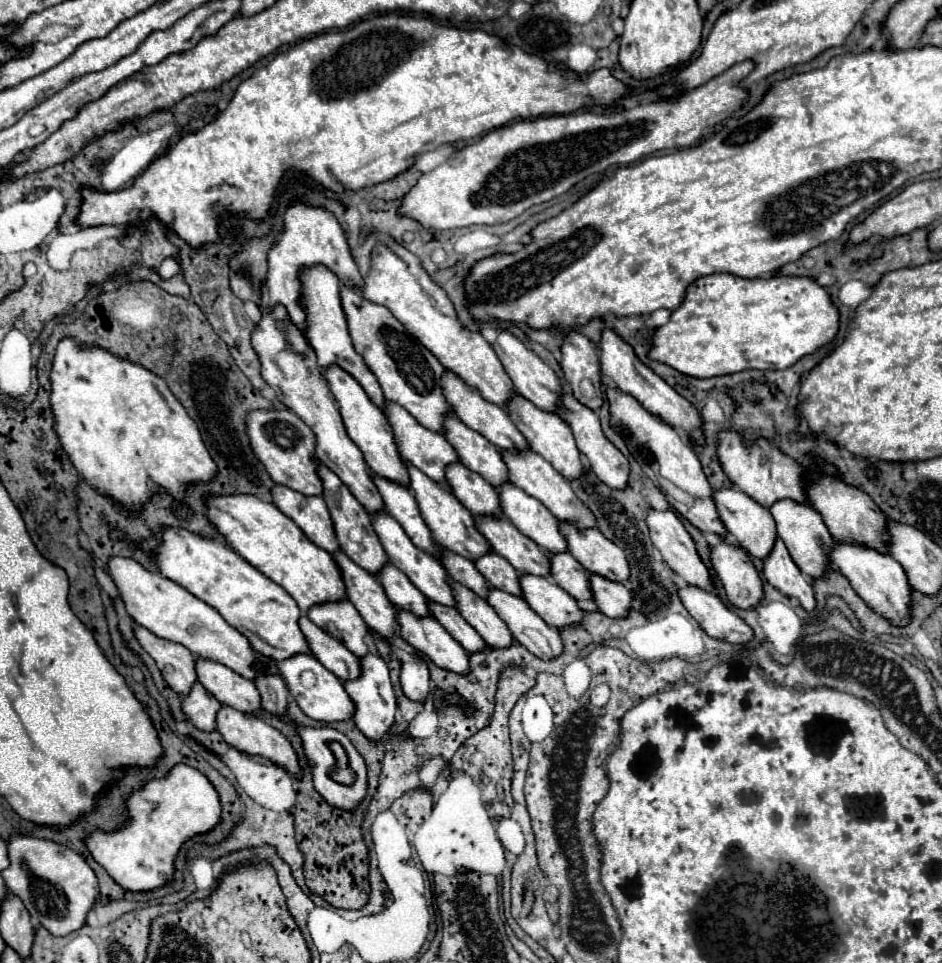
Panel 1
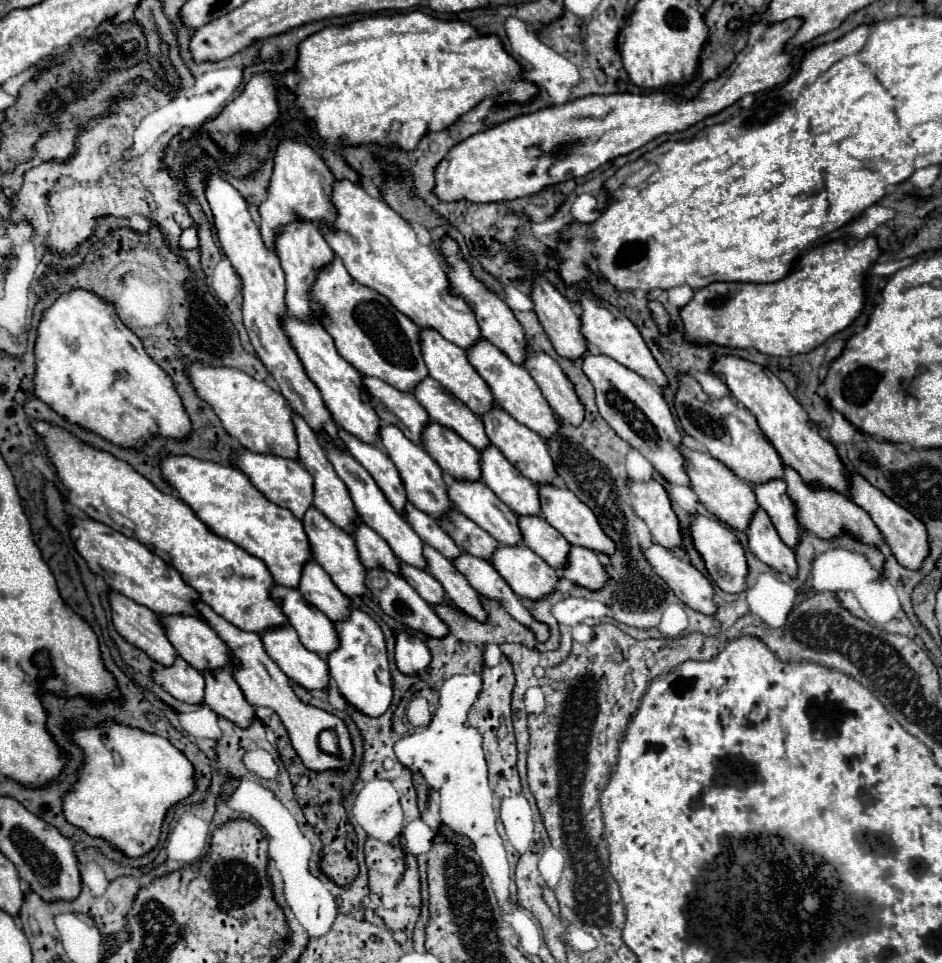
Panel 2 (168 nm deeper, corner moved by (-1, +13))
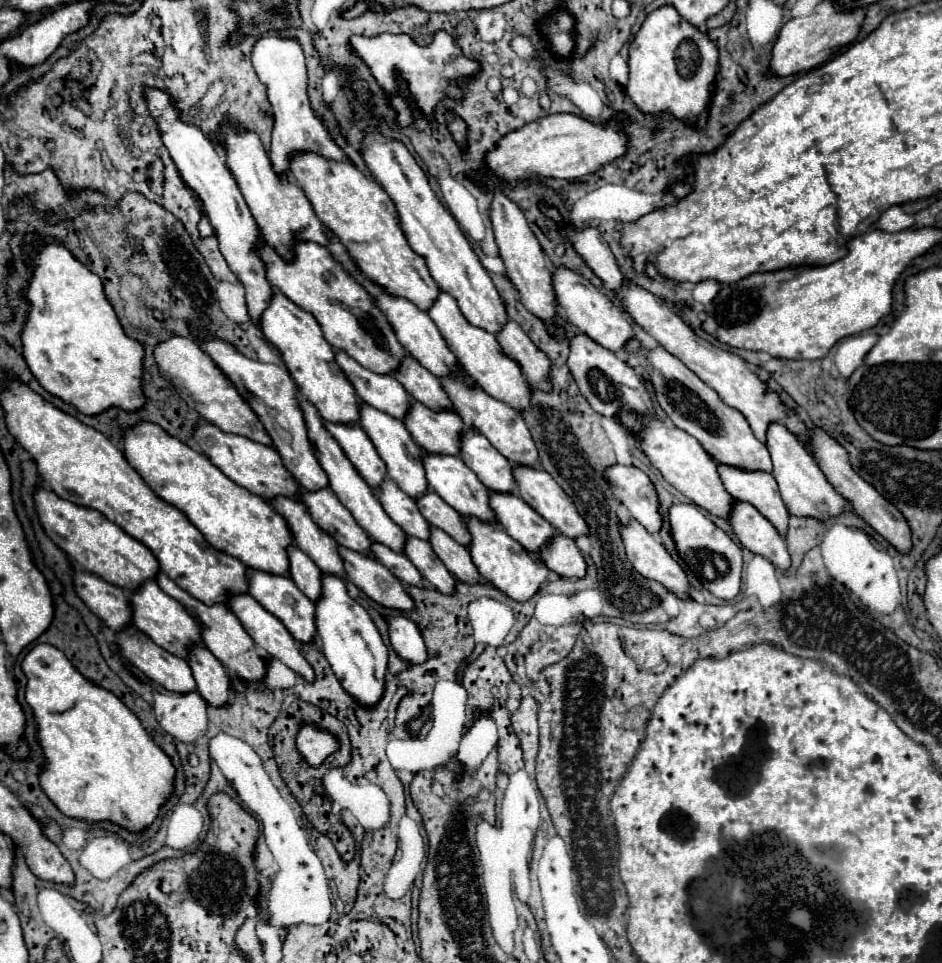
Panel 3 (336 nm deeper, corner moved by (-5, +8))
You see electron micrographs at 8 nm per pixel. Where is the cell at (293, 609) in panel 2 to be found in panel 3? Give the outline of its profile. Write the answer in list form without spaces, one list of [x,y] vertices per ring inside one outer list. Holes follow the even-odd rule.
[[[248,569],[246,571],[248,577],[248,593],[266,609],[270,611],[274,617],[280,619],[280,623],[292,633],[292,637],[300,643],[308,643],[314,639],[316,635],[316,621],[314,621],[314,603],[304,597],[304,593],[300,593],[300,589],[294,585],[294,581],[290,577],[284,575],[274,575],[274,573],[266,573],[266,571],[258,571],[258,569]]]

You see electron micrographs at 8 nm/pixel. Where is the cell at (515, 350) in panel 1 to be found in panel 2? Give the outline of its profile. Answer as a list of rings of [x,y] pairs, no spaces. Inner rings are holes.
[[[444,238],[442,240],[442,254],[446,256],[446,264],[450,268],[450,286],[452,286],[452,292],[454,294],[460,294],[462,298],[466,298],[468,304],[472,304],[472,310],[476,314],[476,320],[478,320],[478,326],[482,330],[482,336],[492,342],[496,348],[500,348],[500,352],[504,352],[514,364],[522,366],[524,360],[526,360],[526,336],[524,336],[524,328],[522,324],[516,320],[514,312],[506,306],[504,300],[500,300],[496,294],[488,292],[470,272],[470,266],[460,258],[460,252],[458,252],[458,246],[450,240],[450,238]]]

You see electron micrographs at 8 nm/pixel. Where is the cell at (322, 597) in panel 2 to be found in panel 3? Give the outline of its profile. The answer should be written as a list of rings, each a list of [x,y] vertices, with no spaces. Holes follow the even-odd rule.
[[[290,545],[286,551],[288,551],[288,561],[290,561],[290,569],[288,569],[290,579],[310,601],[316,601],[322,593],[322,571],[296,545]]]

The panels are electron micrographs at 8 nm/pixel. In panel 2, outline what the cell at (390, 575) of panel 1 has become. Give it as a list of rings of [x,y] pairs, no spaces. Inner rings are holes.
[[[358,522],[354,540],[356,540],[360,560],[366,568],[384,568],[388,572],[396,572],[396,576],[402,578],[400,560],[396,558],[392,548],[386,544],[386,540],[382,536],[378,536],[372,528]]]

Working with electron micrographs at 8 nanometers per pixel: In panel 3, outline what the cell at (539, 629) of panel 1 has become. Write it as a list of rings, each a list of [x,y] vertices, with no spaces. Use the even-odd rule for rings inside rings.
[[[430,527],[428,543],[432,545],[438,559],[446,565],[446,569],[456,579],[460,579],[464,583],[478,583],[480,581],[480,575],[472,563],[468,549],[464,545],[460,545],[458,541],[454,541],[448,533],[444,533],[442,529]]]

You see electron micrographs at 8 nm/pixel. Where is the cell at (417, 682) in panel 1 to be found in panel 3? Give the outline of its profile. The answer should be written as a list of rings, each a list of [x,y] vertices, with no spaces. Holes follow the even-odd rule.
[[[394,615],[388,619],[388,635],[394,651],[406,663],[424,663],[428,659],[424,639],[416,623],[404,615]]]

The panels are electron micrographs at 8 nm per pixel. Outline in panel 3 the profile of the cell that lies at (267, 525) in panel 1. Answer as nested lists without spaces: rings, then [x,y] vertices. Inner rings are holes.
[[[136,423],[130,431],[122,433],[122,443],[124,457],[132,469],[162,501],[180,509],[214,549],[236,557],[246,567],[288,575],[286,547],[292,545],[292,533],[266,499],[224,477],[208,457],[168,435],[156,423]]]

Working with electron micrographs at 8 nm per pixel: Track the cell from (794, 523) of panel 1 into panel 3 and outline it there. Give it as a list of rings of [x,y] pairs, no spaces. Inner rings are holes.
[[[718,463],[718,473],[724,483],[724,489],[740,501],[754,505],[776,529],[780,535],[788,529],[788,511],[778,493],[776,479],[766,471],[746,471],[730,465]]]

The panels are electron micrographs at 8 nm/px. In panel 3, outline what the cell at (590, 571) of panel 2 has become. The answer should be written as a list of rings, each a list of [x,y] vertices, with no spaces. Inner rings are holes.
[[[556,533],[540,551],[538,551],[542,563],[558,573],[560,577],[584,577],[586,563],[582,559],[582,553],[578,551],[574,539],[564,537],[562,533]]]

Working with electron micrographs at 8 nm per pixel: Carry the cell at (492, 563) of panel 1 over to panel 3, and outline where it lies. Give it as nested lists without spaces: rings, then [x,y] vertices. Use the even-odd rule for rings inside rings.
[[[428,489],[422,497],[418,497],[416,505],[430,525],[440,527],[458,543],[462,543],[466,547],[470,545],[470,533],[464,525],[462,515],[456,509],[452,509],[446,501],[442,501],[432,489]]]

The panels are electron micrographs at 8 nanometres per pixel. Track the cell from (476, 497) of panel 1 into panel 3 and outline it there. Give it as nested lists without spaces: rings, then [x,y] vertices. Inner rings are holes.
[[[416,399],[404,415],[404,425],[422,449],[442,455],[458,455],[460,433],[466,429],[452,409],[432,411]]]

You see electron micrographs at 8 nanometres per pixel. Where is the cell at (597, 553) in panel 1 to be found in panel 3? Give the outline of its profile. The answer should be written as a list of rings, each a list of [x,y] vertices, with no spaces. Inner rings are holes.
[[[514,465],[514,481],[516,481],[516,493],[532,507],[536,509],[556,531],[560,531],[562,535],[574,539],[578,535],[586,535],[588,533],[588,525],[584,523],[584,519],[578,515],[576,507],[572,505],[572,499],[560,489],[560,485],[556,481],[552,481],[550,473],[546,473],[540,467],[528,467],[528,465]]]

